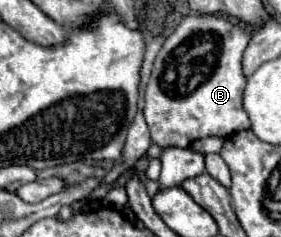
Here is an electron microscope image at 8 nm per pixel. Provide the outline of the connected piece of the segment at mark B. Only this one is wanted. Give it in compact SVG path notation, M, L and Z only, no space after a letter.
M186 16L164 40L152 68L144 96L144 118L152 142L166 148L186 148L206 136L232 136L250 128L242 108L246 76L242 72L242 54L250 42L250 30L232 24L222 16Z

